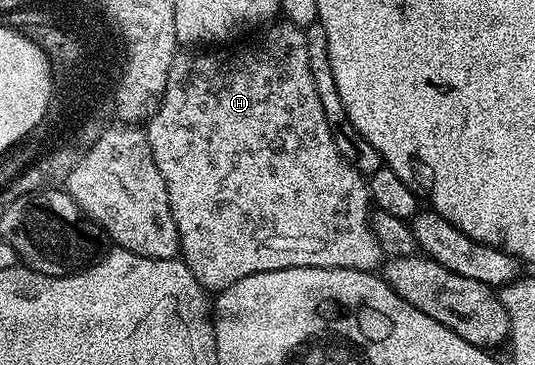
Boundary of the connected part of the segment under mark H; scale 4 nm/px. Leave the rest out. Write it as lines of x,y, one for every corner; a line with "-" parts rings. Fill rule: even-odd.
287,21
279,22
280,23
273,22
271,25
265,26
263,30
259,32
261,35
253,41
252,47
246,48
245,51
224,51
228,49
181,50
172,58
170,73
166,77
164,91
161,93
158,102
155,104
154,110
151,112
151,115
153,114
152,120
149,121
148,127
146,126
148,144
152,150
154,165
158,165
158,173
162,173
162,181
166,181
166,189
168,190
168,196
170,197
170,209
174,213
174,219
178,225
180,255
186,266
192,270
192,276
200,282
200,286
212,293
225,291
230,285
234,285
234,281
242,281
242,277
250,277
254,273
277,271
278,269
290,269
291,267
345,267
346,269
354,269
355,271
375,272
377,268
381,266
382,260
385,258
384,250
380,247
378,237
372,231
372,215
370,212
373,210
374,204
368,193
368,180
365,176
361,175
359,171
355,171
355,169
352,168
352,164
344,160
342,153
338,153
338,145
334,145
334,137
330,133
328,118
322,109
322,101
318,101
318,89
314,89
314,77
310,73
310,57
306,57
306,37
304,36
304,31
297,27
295,23

